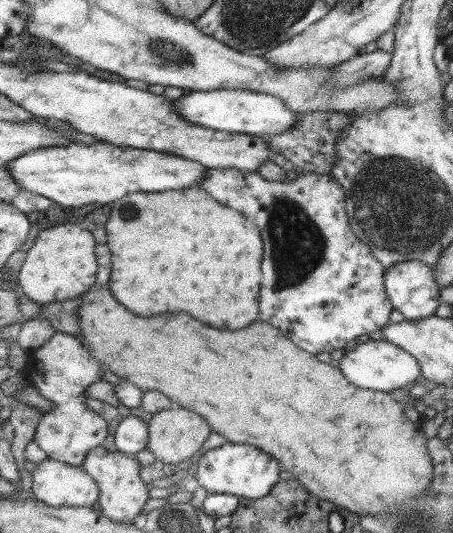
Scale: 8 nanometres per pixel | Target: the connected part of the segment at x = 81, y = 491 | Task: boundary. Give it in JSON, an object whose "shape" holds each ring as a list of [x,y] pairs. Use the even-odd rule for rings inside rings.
{"shape":[[[46,458],[32,472],[33,496],[56,508],[91,507],[99,502],[100,487],[83,467]]]}

